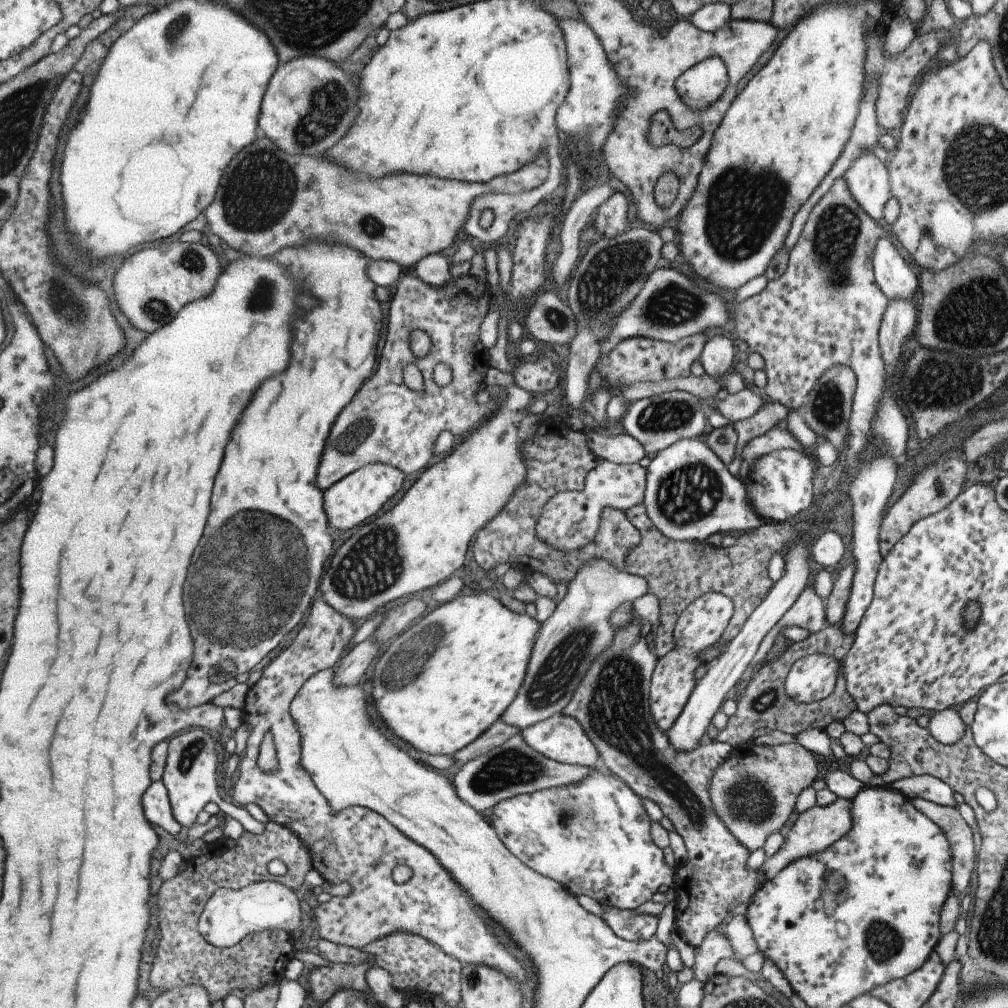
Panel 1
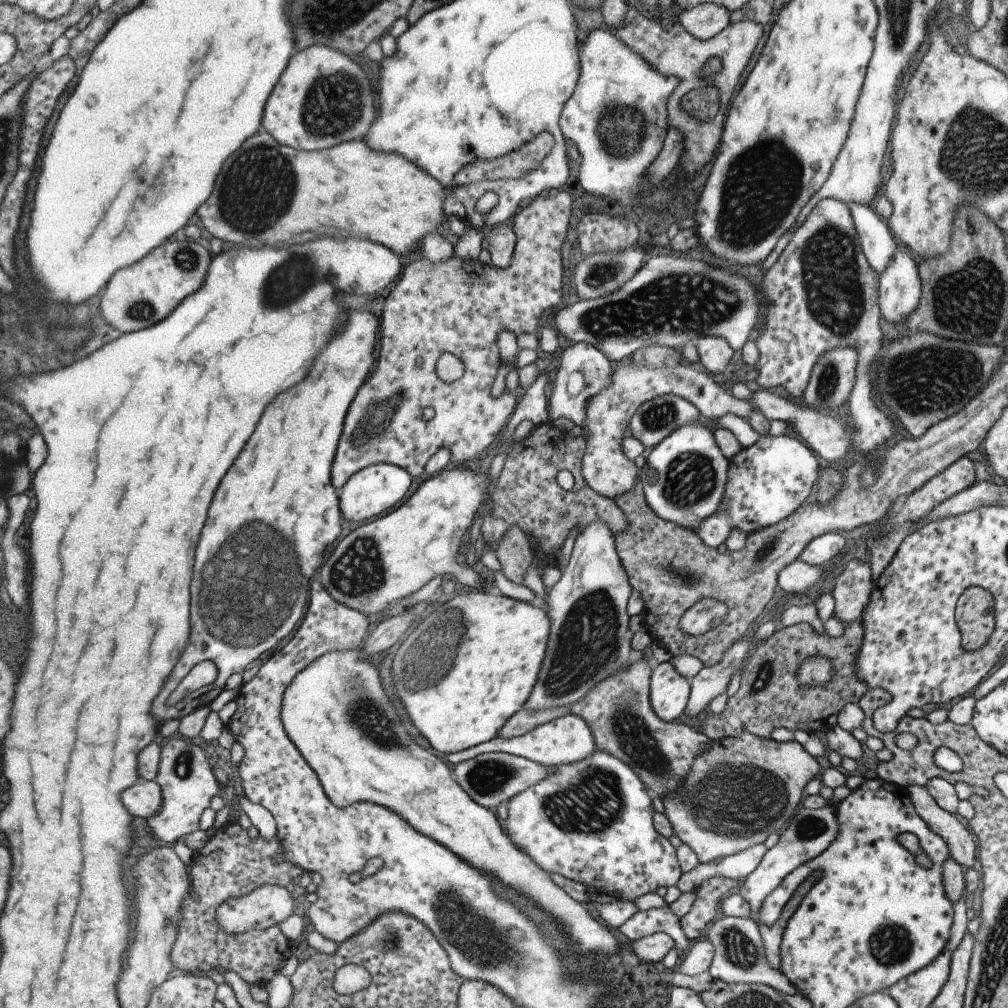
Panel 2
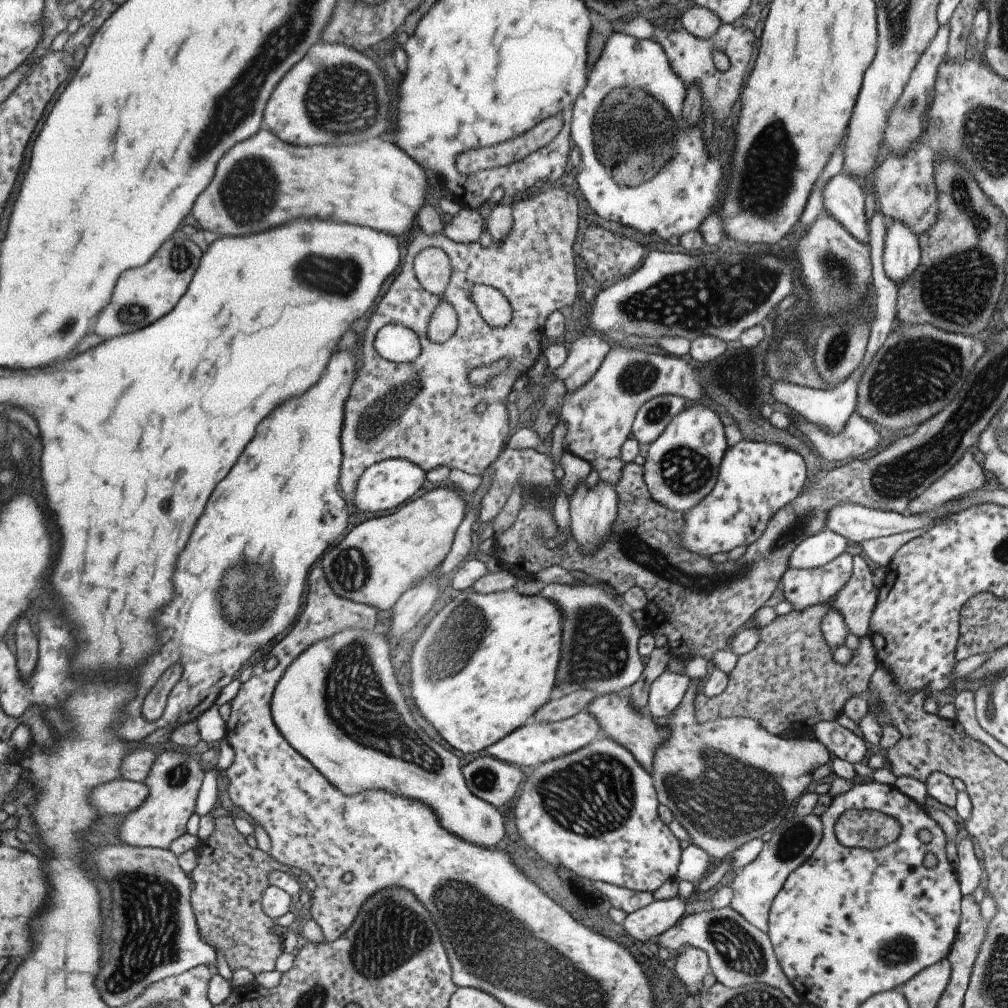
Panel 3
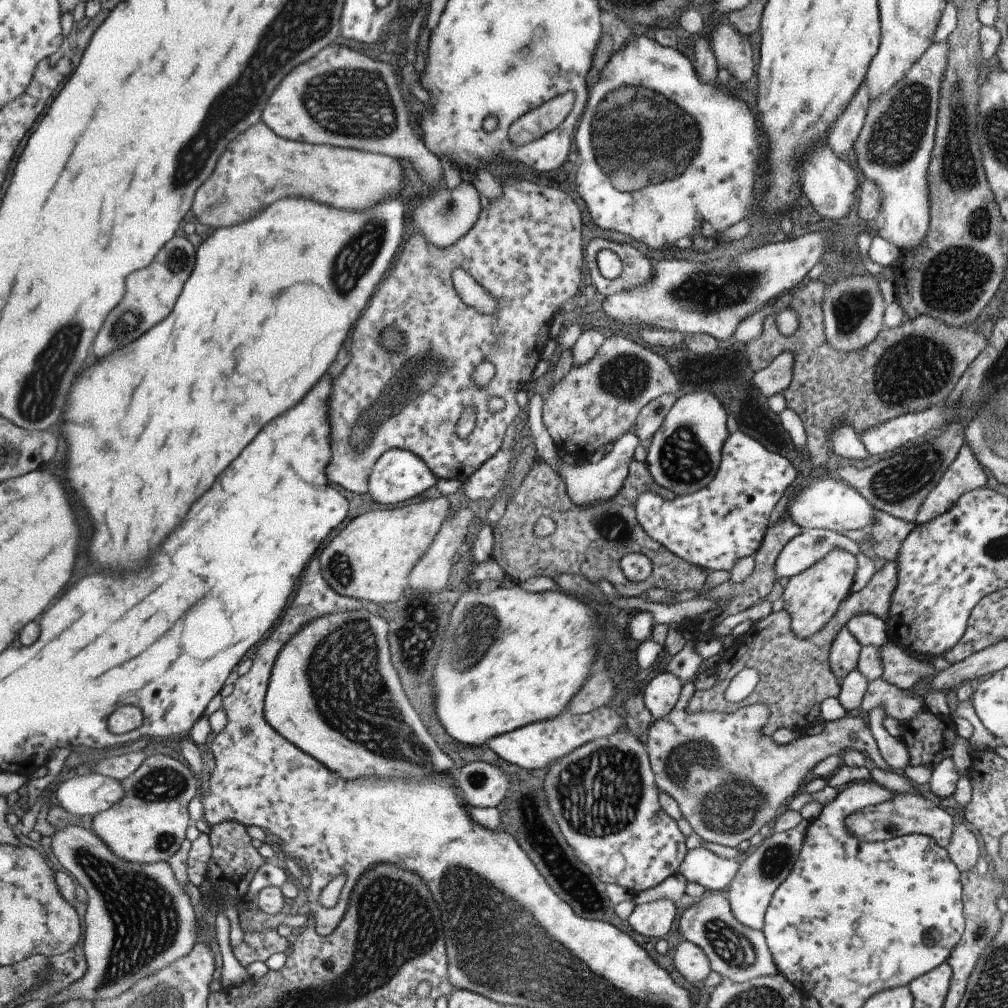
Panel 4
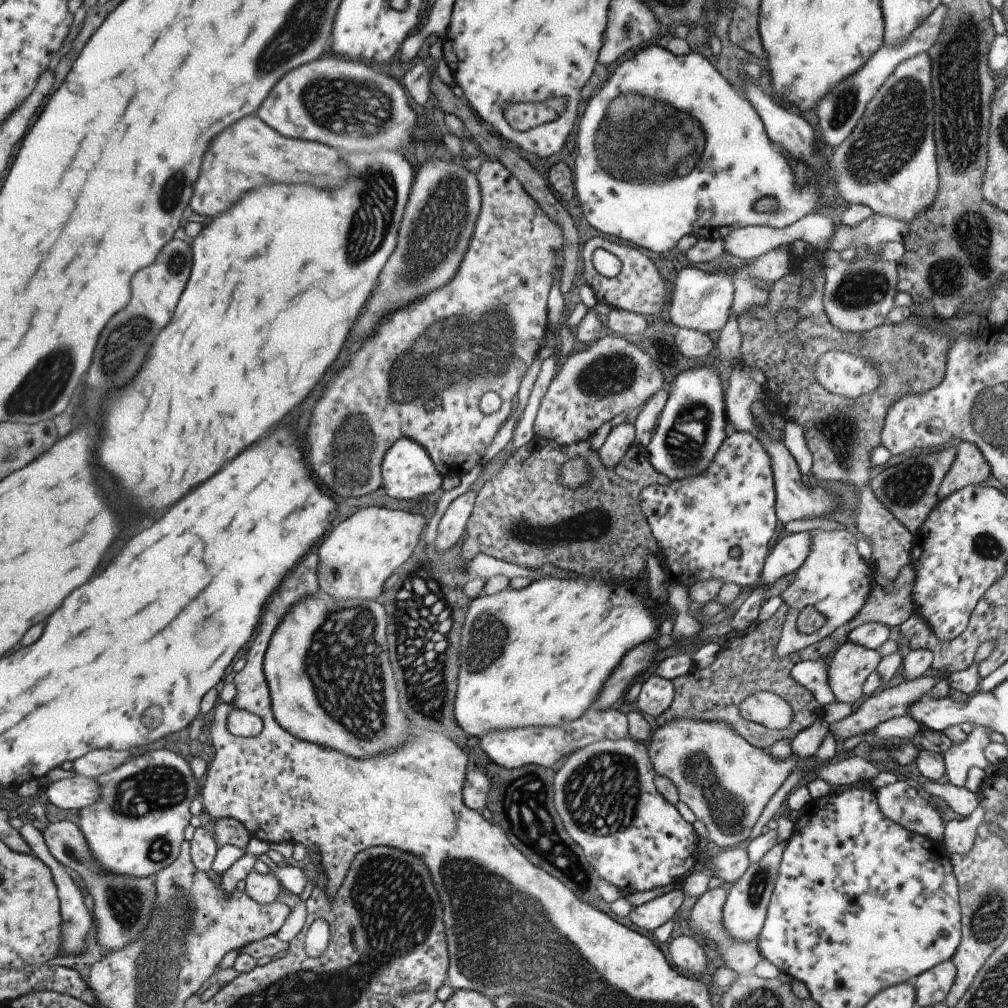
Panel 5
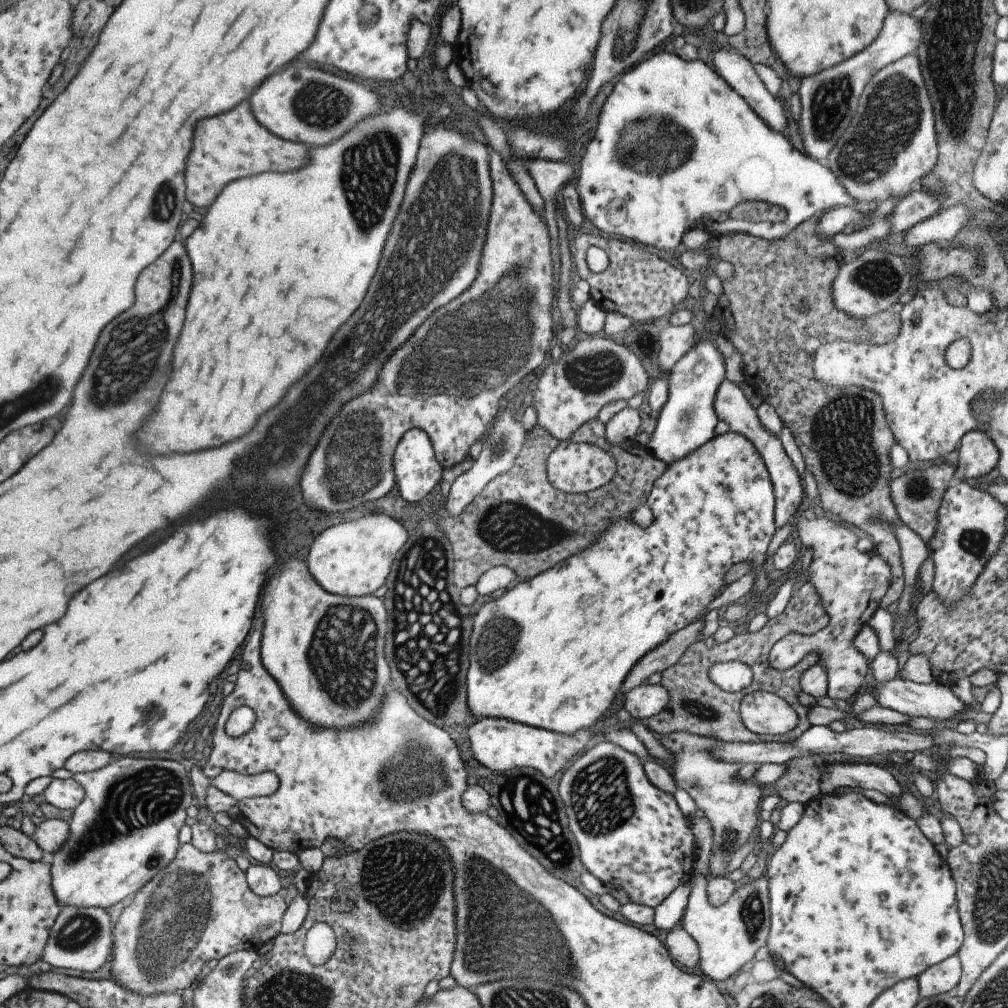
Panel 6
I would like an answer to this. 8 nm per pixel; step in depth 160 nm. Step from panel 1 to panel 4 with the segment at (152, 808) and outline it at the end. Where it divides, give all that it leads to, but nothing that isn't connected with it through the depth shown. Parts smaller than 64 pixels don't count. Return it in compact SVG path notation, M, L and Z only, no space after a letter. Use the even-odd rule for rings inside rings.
M94 772L65 781L57 789L56 796L66 811L95 817L121 802L125 793L122 781Z

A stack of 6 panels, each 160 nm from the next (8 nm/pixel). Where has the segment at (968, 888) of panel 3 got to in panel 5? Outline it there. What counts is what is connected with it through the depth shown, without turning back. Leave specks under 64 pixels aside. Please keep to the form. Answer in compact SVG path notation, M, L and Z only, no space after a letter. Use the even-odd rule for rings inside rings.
M981 802L963 820L950 820L944 824L942 847L949 855L966 855L972 850L977 826L984 821L984 808Z

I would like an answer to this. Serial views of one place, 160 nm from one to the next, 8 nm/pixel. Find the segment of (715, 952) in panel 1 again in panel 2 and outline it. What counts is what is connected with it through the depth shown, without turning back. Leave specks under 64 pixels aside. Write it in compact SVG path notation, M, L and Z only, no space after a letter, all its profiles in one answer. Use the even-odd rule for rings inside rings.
M699 938L693 942L677 961L676 967L671 972L681 972L693 976L712 970L714 958L714 946L705 938Z

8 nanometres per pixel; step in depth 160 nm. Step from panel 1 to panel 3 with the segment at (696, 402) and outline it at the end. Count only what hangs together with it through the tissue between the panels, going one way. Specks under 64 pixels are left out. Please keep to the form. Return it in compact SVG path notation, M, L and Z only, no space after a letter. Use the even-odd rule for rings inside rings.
M659 395L645 401L635 413L630 436L639 444L653 442L685 408L686 400L675 395Z

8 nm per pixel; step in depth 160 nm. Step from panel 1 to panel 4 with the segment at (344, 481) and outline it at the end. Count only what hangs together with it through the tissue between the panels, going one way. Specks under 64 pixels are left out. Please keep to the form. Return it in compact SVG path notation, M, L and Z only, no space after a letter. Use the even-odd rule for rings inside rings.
M403 449L386 450L375 461L367 477L366 492L377 505L395 506L405 500L411 500L431 488L436 483L434 474L427 465L412 452Z

